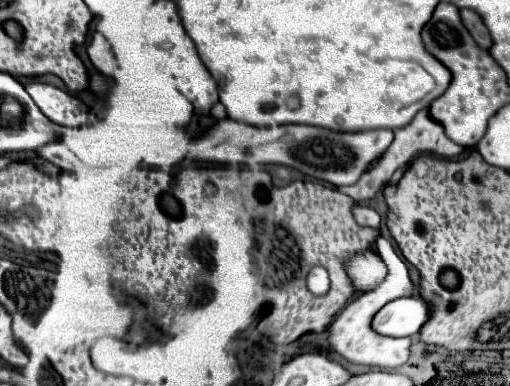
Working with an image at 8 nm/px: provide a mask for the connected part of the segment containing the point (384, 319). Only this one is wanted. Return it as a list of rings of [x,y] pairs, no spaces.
[[[421,296],[397,298],[375,314],[371,328],[381,336],[413,336],[425,324],[427,316],[429,306]]]

